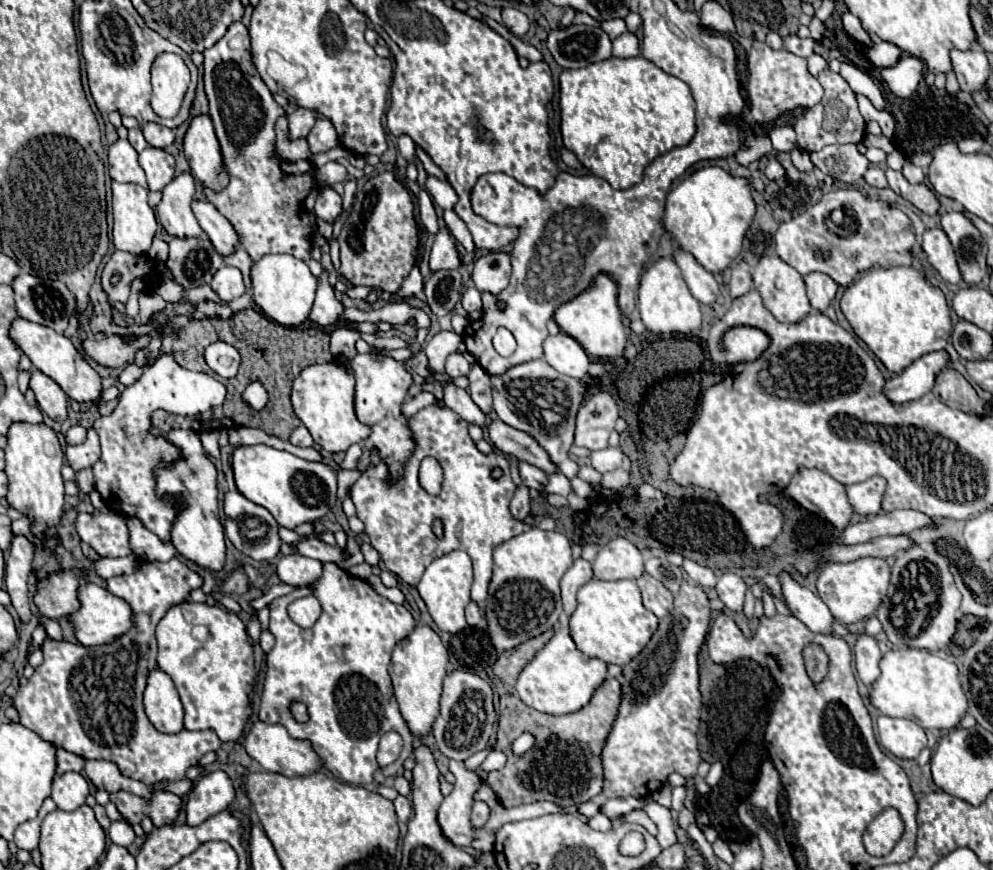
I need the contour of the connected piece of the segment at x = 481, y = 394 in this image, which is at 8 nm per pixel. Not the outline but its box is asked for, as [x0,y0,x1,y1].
[469,364,491,414]

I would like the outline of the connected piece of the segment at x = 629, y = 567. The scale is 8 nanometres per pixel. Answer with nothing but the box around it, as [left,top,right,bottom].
[593,538,643,580]

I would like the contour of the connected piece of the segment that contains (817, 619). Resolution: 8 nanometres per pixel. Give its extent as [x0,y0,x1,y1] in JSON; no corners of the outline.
[779,572,835,634]

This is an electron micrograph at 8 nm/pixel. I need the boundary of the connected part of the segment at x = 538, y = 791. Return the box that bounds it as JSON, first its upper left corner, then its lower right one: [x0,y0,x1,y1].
[487,676,621,808]

